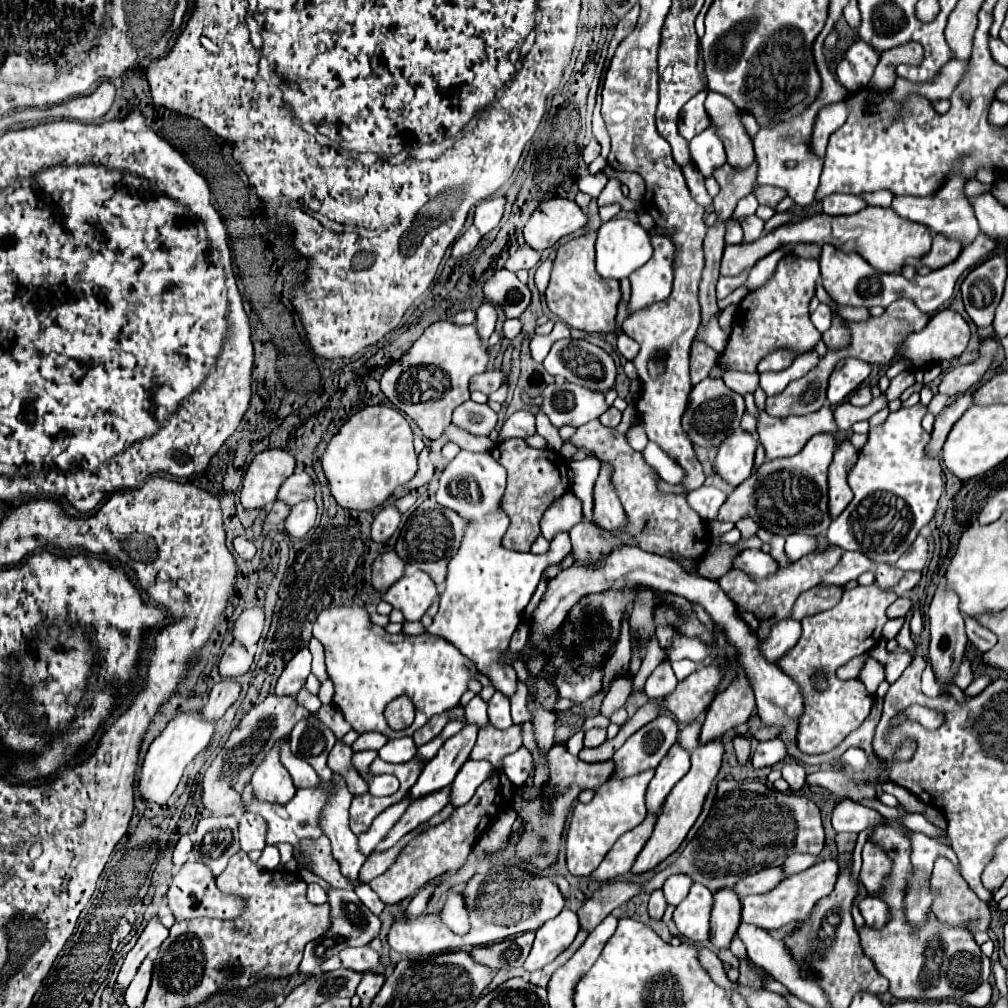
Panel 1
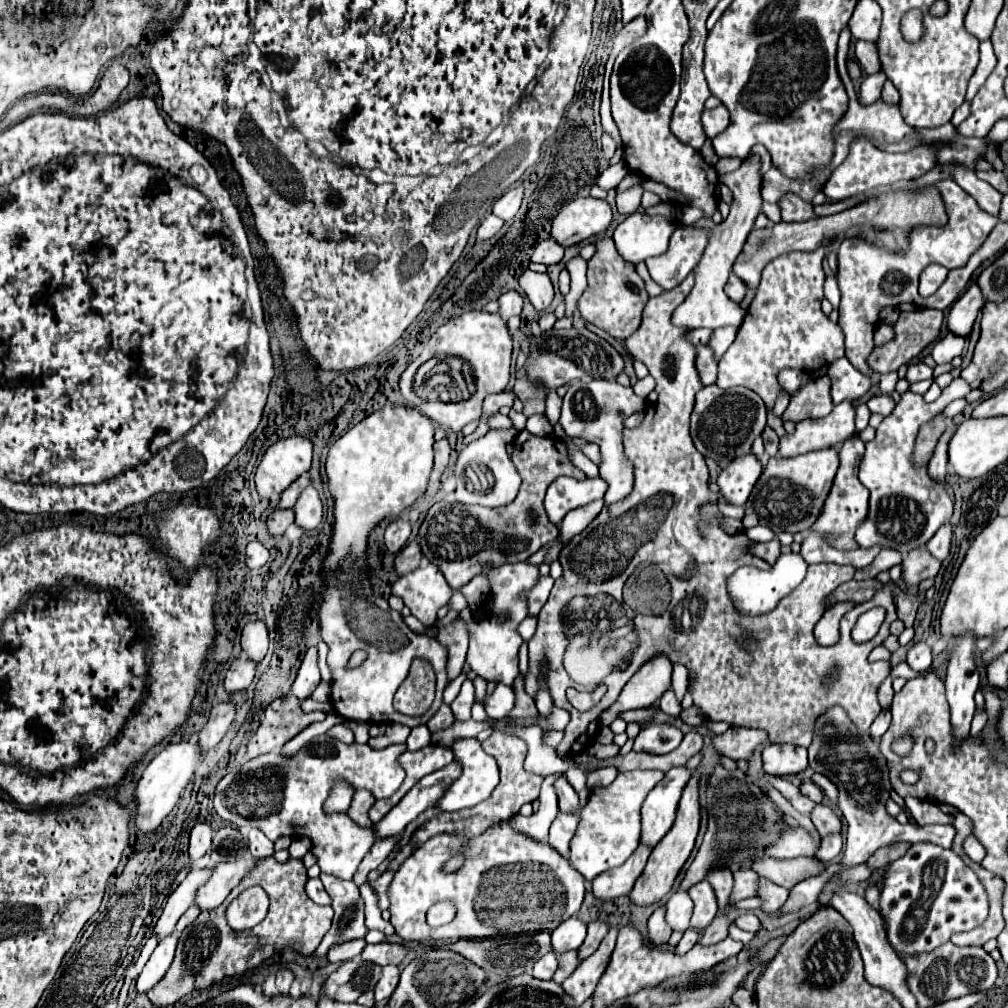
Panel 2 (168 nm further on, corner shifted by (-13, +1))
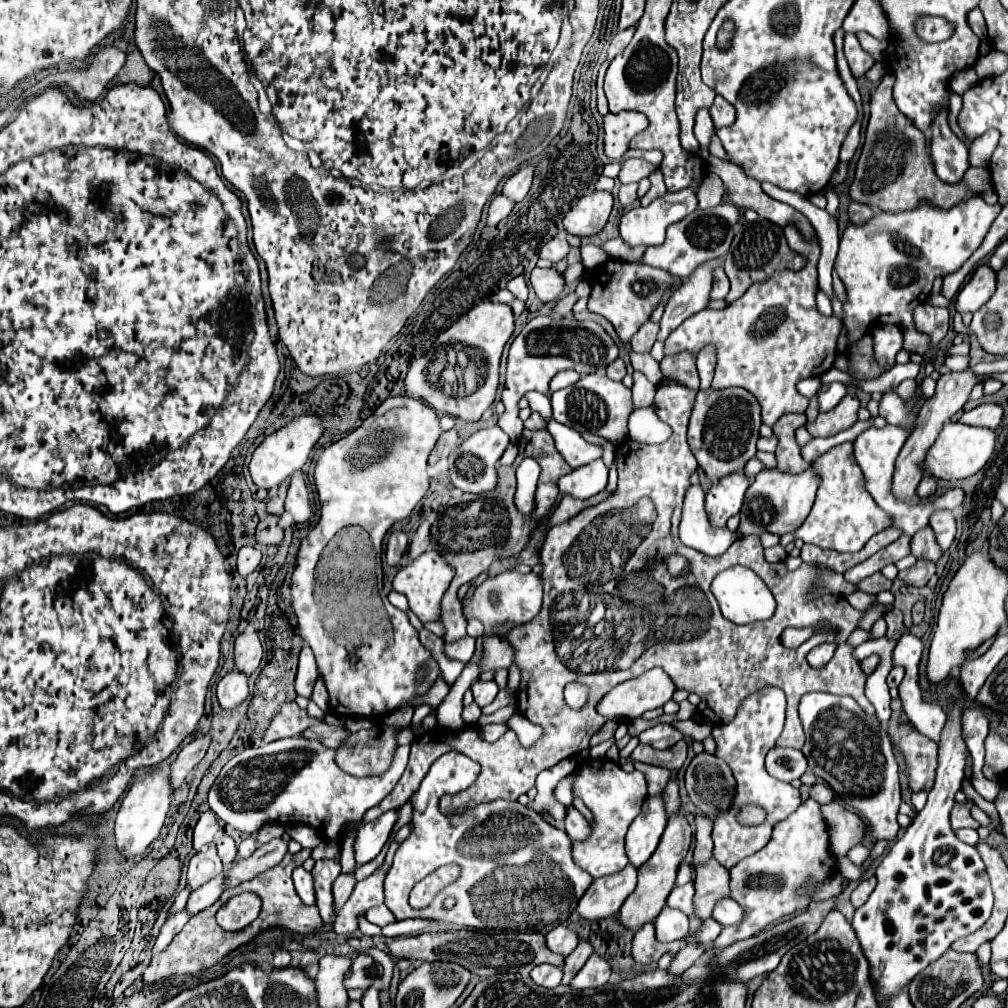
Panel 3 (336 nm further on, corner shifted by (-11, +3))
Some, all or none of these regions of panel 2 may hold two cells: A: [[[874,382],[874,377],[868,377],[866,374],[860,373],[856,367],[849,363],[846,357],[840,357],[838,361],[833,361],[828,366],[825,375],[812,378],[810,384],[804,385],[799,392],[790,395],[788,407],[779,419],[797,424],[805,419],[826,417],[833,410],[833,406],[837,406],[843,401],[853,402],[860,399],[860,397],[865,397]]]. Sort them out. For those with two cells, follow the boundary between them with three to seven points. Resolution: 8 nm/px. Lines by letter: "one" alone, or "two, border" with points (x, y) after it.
A: two, border (826, 373), (830, 383), (829, 394), (833, 405)

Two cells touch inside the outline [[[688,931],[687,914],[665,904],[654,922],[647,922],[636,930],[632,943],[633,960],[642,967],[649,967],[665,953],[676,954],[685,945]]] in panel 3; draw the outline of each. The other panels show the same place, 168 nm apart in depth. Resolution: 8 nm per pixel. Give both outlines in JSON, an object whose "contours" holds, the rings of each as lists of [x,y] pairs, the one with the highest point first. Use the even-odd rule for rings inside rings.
{"contours":[[[[665,906],[654,919],[657,939],[661,942],[685,940],[690,931],[689,918],[683,911]]],[[[647,922],[640,929],[636,930],[632,943],[632,956],[637,964],[642,967],[652,966],[659,958],[670,952],[676,954],[685,940],[676,940],[672,942],[661,942],[657,939],[654,922]]]]}

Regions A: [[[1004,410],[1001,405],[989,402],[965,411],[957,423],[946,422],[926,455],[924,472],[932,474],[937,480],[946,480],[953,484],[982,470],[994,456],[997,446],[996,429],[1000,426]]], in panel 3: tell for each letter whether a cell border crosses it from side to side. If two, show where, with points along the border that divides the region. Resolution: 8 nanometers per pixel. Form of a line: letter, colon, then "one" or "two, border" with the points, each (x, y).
A: two, border (958, 421), (977, 426), (987, 426), (995, 430)

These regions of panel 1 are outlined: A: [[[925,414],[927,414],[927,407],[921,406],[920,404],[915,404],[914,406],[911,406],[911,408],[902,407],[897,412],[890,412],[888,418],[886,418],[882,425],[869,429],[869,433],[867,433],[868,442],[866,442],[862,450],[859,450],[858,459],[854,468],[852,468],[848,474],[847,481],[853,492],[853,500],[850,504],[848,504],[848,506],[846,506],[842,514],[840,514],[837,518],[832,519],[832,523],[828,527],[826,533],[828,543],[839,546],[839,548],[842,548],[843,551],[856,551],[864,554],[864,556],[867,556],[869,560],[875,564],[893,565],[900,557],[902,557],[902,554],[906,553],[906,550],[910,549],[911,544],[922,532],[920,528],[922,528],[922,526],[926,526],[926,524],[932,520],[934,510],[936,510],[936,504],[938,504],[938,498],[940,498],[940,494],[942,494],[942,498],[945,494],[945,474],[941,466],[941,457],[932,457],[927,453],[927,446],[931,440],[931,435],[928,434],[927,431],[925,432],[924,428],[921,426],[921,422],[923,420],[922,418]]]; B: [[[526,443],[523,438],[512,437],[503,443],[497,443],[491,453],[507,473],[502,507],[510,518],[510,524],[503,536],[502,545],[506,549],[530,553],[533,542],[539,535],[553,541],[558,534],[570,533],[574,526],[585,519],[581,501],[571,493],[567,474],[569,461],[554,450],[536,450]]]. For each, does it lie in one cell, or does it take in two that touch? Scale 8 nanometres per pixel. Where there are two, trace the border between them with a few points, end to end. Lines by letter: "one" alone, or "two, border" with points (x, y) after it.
A: one
B: two, border (570, 491), (568, 490), (559, 496), (543, 512), (538, 523), (541, 534)

